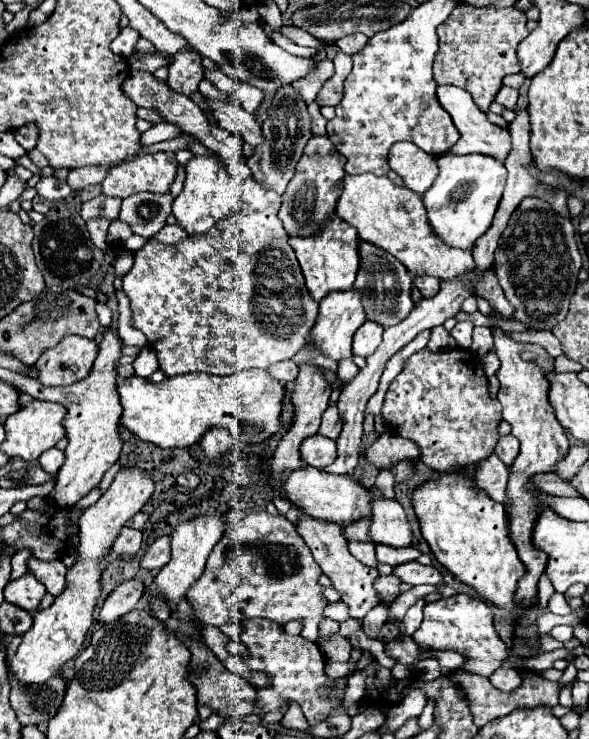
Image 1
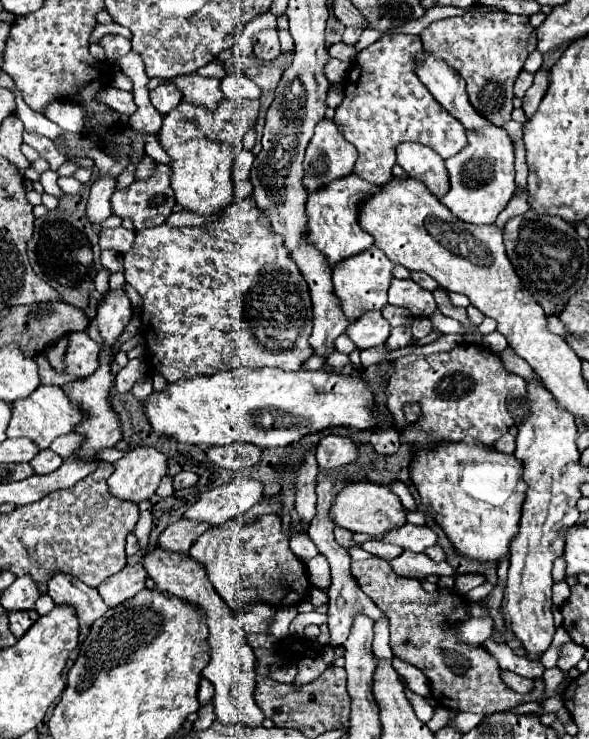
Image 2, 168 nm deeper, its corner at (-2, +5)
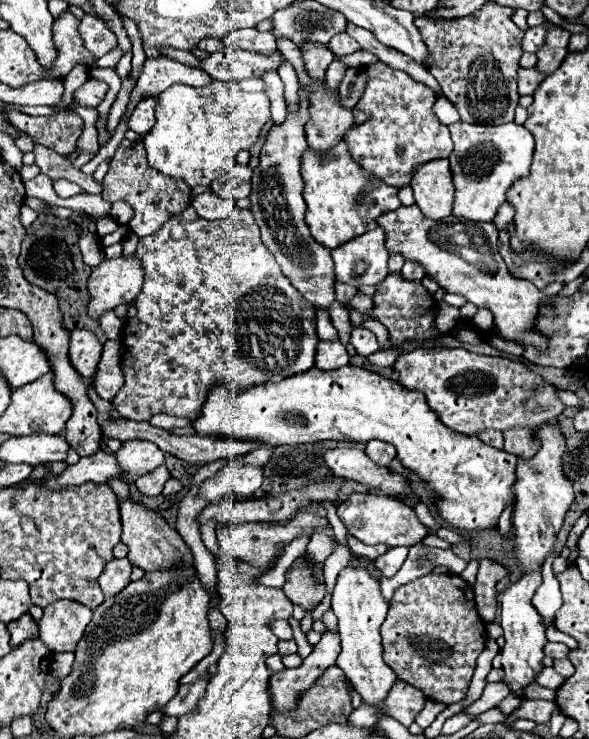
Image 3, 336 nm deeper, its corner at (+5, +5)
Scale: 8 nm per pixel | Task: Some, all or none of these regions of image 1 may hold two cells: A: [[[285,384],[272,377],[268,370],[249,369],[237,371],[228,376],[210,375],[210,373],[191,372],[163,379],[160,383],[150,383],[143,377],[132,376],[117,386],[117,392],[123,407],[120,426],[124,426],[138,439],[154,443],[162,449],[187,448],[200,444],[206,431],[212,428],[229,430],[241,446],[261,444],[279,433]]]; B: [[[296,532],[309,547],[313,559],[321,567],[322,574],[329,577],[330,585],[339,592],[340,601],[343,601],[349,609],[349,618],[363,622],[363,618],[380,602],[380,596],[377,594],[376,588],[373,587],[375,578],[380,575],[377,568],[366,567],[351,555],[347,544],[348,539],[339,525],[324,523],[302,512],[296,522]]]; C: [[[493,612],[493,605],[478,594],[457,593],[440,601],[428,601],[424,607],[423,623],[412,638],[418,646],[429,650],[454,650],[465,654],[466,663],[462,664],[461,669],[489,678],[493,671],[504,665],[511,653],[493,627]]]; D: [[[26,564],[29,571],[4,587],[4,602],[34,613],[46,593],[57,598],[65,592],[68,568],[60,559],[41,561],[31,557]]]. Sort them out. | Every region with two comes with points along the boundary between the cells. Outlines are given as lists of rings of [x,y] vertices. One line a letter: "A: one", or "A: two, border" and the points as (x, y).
A: one
B: one
C: one
D: two, border (30, 570), (39, 581), (46, 592)

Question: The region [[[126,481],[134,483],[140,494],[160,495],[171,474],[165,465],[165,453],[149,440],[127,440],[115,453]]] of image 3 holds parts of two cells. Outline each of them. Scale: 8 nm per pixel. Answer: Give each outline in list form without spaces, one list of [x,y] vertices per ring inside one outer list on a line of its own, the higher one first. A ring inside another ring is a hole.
[[[127,440],[115,453],[126,481],[134,483],[139,476],[149,474],[158,466],[165,465],[165,453],[149,440]]]
[[[161,465],[149,474],[139,476],[134,485],[143,496],[154,497],[160,495],[169,478],[171,478],[171,474],[167,466]]]

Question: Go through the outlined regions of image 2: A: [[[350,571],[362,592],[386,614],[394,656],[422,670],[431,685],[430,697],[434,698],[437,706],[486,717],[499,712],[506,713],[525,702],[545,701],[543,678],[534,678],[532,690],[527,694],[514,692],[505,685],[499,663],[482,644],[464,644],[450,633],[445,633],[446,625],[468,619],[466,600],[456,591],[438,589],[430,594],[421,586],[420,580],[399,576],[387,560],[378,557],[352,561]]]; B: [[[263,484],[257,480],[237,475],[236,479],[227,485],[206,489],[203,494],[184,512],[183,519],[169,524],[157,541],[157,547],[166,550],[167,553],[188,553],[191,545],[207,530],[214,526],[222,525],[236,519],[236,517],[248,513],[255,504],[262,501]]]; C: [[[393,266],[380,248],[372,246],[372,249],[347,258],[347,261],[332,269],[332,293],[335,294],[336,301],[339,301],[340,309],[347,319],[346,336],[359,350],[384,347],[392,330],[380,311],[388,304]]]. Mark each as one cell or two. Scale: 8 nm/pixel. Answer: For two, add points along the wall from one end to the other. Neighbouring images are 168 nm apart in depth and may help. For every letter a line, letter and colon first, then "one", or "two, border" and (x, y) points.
A: one
B: two, border (183, 519), (197, 520), (212, 526)
C: two, border (379, 311), (365, 312), (348, 325)

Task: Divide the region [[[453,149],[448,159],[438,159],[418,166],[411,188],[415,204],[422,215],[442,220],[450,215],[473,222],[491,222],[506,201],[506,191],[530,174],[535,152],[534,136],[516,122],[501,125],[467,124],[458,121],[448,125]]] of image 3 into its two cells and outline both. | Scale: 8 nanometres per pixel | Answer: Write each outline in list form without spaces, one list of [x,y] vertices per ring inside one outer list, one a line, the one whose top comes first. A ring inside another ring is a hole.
[[[458,121],[448,125],[453,149],[450,168],[455,186],[453,215],[473,222],[491,222],[506,201],[506,191],[530,174],[535,152],[534,136],[516,122],[501,125],[467,124]]]
[[[438,159],[418,166],[410,186],[424,217],[437,221],[453,215],[455,186],[449,160]]]

